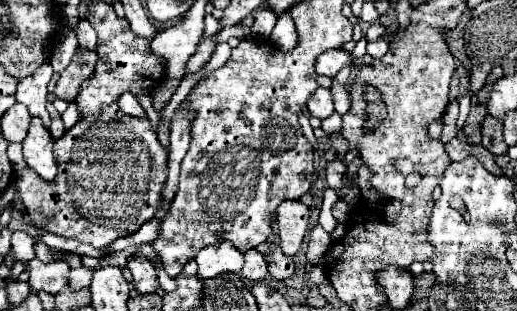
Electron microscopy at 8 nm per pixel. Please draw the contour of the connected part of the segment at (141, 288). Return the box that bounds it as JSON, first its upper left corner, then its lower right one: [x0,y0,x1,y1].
[129,258,157,294]

